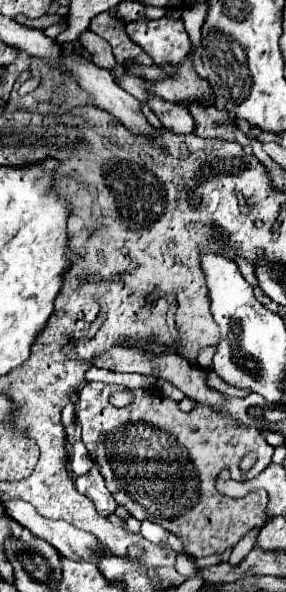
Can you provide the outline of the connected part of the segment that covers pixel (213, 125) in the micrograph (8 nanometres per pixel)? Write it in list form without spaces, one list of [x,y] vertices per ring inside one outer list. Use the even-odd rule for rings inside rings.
[[[190,102],[190,104],[186,104],[186,108],[196,122],[194,132],[198,136],[224,138],[224,140],[238,142],[242,146],[250,144],[250,140],[240,132],[240,128],[236,128],[234,122],[230,122],[228,110],[218,110],[214,104],[206,106],[206,104],[200,104],[200,102]]]

